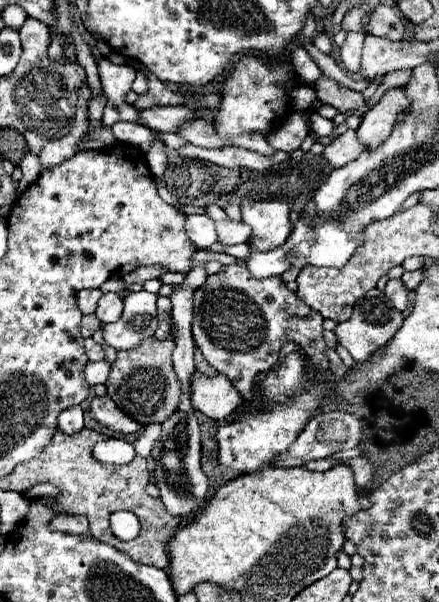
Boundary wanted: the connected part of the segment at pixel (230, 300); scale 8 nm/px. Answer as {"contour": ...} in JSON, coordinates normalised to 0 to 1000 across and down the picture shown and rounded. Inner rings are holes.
{"contour":[[[513,440],[499,453],[476,457],[467,473],[440,493],[440,563],[462,593],[535,636],[540,650],[572,666],[585,633],[636,603],[636,580],[649,566],[672,566],[677,576],[708,596],[718,616],[745,616],[736,563],[736,527],[663,487],[640,460],[576,463],[563,444]]]}

